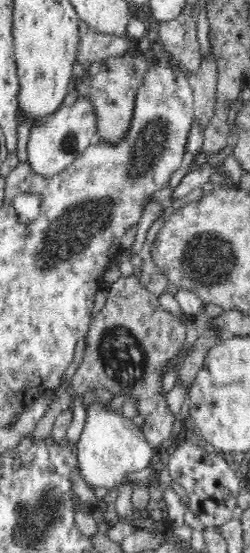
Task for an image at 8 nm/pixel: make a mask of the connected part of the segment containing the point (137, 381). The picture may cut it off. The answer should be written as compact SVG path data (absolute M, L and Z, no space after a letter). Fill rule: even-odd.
M120 277L109 288L104 306L94 315L84 337L82 362L70 381L74 395L106 389L116 396L132 397L143 417L141 428L148 443L160 448L173 443L180 432L180 416L169 410L162 380L170 360L184 345L185 331L182 318L168 313L138 277Z

